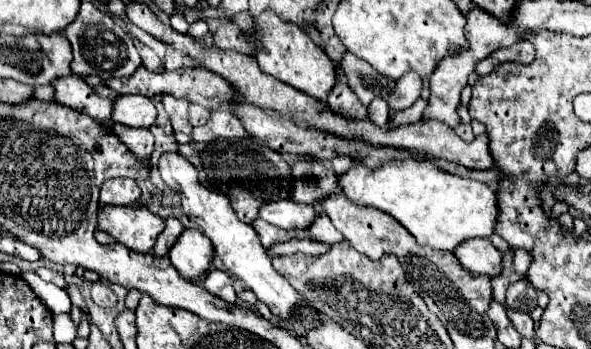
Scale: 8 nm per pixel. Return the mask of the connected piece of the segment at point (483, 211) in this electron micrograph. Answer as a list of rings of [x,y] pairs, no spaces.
[[[358,160],[338,178],[342,192],[358,206],[374,206],[394,216],[418,244],[452,252],[470,238],[490,238],[498,220],[496,192],[482,182],[442,172],[428,160],[392,160],[378,170],[368,170]]]

